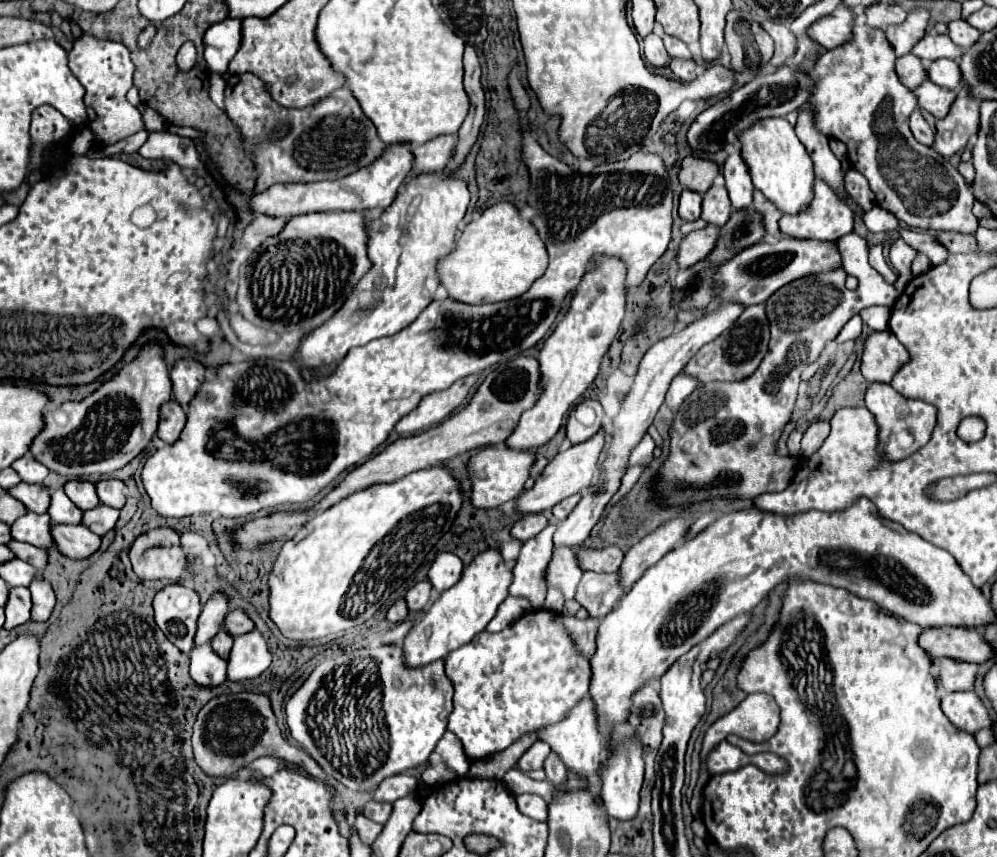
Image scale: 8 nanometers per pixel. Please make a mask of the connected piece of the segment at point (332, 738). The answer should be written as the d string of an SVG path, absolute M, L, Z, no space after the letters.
M400 645L366 647L352 655L340 655L320 663L286 703L286 723L290 735L332 779L338 779L338 783L354 791L370 791L376 789L382 779L428 761L446 731L452 697L454 685L444 673L444 659L412 669L404 663Z

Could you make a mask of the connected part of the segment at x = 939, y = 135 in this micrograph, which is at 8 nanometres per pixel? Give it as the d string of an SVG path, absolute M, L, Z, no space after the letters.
M966 89L960 91L956 101L952 103L948 115L936 121L936 143L934 149L942 153L942 157L952 157L962 151L970 137L974 137L980 129L978 101L970 101L970 93Z

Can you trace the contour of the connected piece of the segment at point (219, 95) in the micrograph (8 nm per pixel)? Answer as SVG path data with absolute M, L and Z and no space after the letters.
M224 19L220 23L214 23L212 27L206 29L204 33L204 61L206 61L206 69L210 71L210 97L217 107L225 111L224 103L224 79L222 73L228 69L230 59L234 57L234 53L238 51L240 45L240 19Z

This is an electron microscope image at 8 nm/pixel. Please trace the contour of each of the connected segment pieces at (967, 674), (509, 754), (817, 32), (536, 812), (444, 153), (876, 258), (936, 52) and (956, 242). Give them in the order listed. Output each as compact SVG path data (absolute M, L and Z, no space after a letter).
M934 659L934 665L940 665L940 681L946 691L970 691L974 687L974 675L978 671L976 663L956 661L956 659Z
M530 733L526 737L522 737L522 741L510 745L510 749L502 751L502 753L496 753L494 757L488 757L488 759L482 759L482 761L474 761L470 765L470 771L468 771L468 777L478 777L478 779L502 779L506 775L506 771L510 771L518 759L538 741L538 735L536 733Z
M836 9L834 13L818 19L814 25L808 27L808 37L820 43L826 49L842 45L842 41L850 39L850 27L854 25L856 15L852 9Z
M518 795L516 797L518 807L524 815L538 819L538 821L546 821L548 819L548 803L540 797L540 795Z
M438 135L422 145L412 145L414 155L414 173L424 171L442 171L450 161L456 149L456 135Z
M870 247L870 265L890 283L890 285L894 285L896 283L896 279L898 279L898 275L888 267L888 263L884 261L884 257L882 257L882 249L876 249L876 247Z
M926 33L910 51L912 55L916 55L918 59L922 59L924 63L936 61L940 57L948 57L958 61L962 57L962 51L950 41L948 35L938 35L938 33Z
M938 233L936 241L946 247L948 253L970 253L976 249L976 237L962 237L960 233Z

